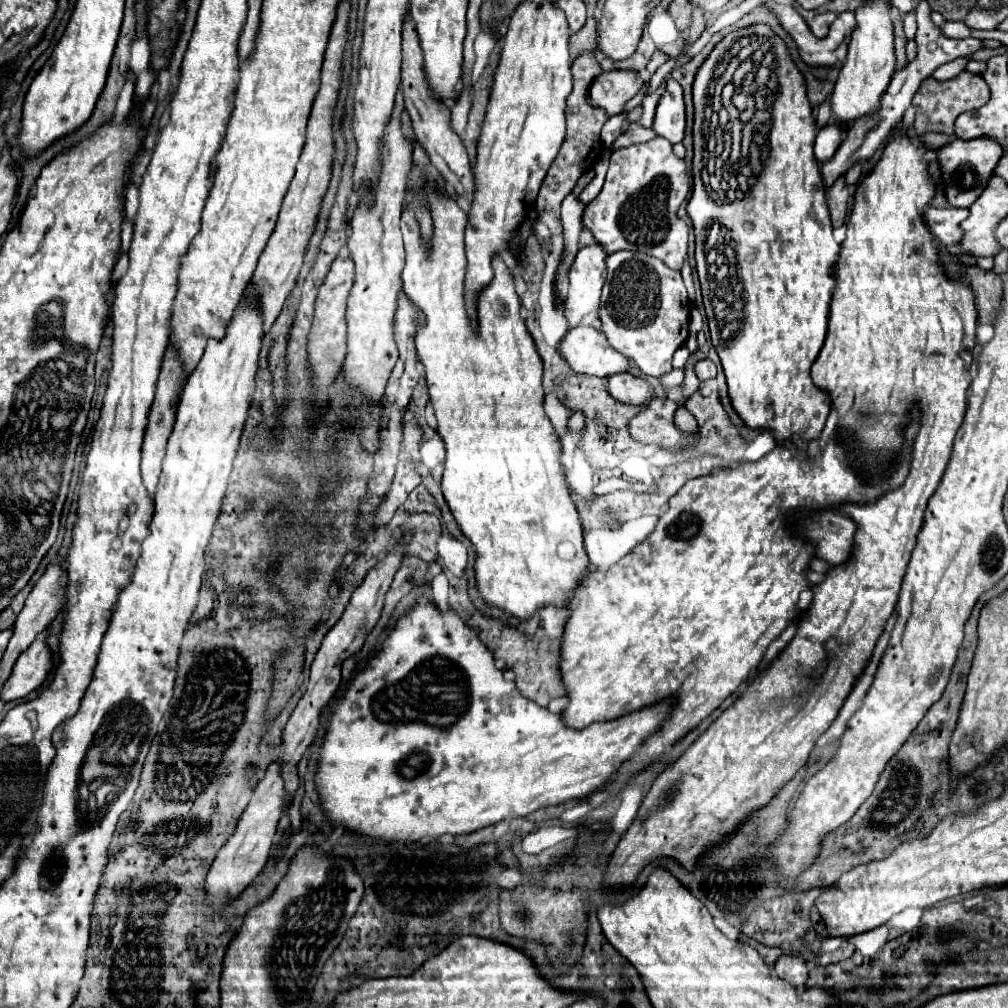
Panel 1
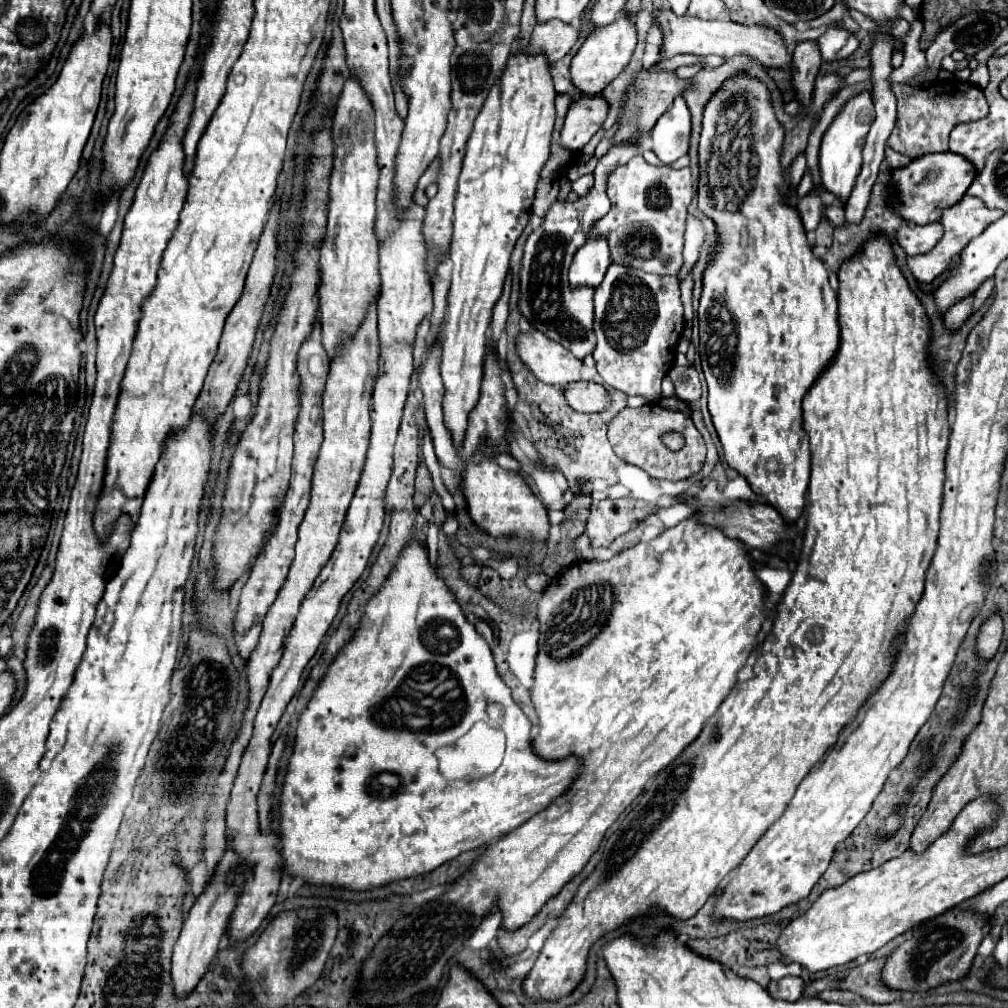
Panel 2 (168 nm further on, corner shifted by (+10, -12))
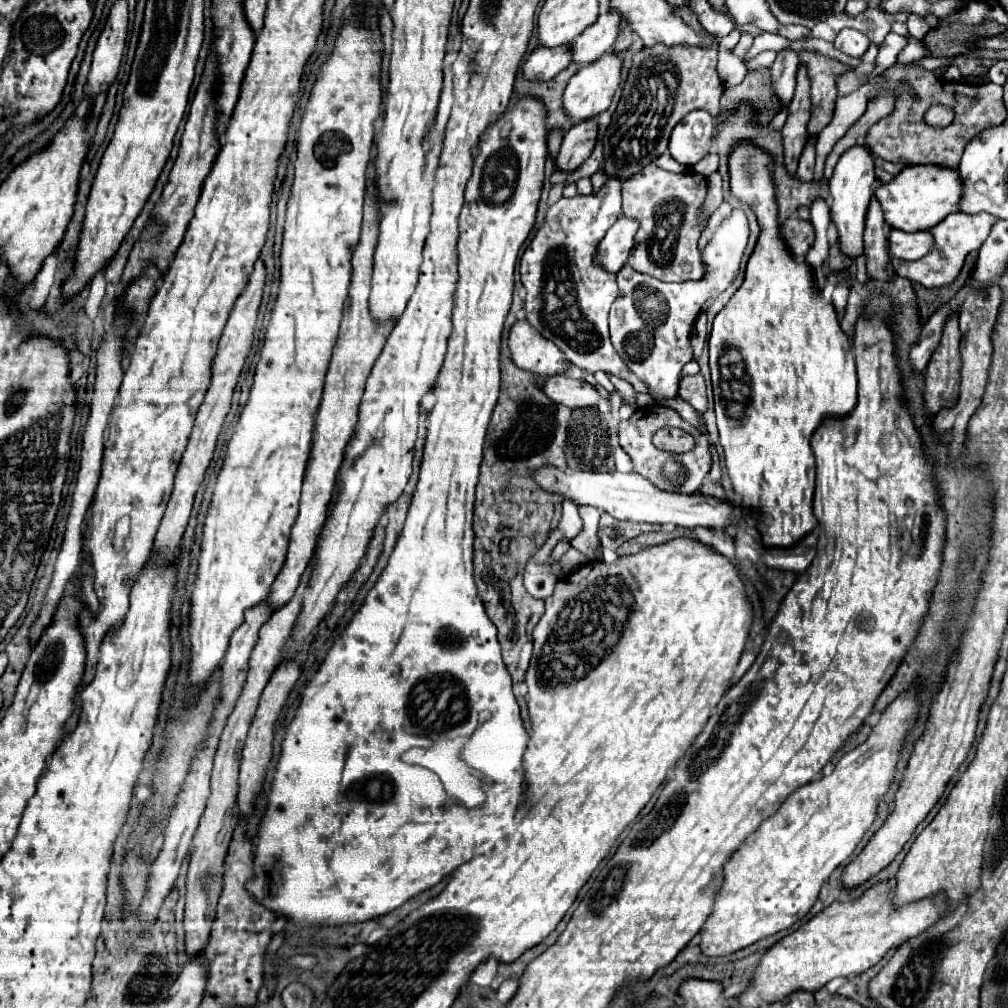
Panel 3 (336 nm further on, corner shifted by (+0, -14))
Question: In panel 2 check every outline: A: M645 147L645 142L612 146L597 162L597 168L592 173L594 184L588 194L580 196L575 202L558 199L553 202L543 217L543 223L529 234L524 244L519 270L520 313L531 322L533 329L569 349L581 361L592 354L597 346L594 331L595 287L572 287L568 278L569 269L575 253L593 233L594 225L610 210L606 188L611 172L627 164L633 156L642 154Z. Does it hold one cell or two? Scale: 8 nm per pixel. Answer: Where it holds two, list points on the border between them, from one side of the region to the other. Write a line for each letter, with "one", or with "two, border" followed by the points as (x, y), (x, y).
A: one

